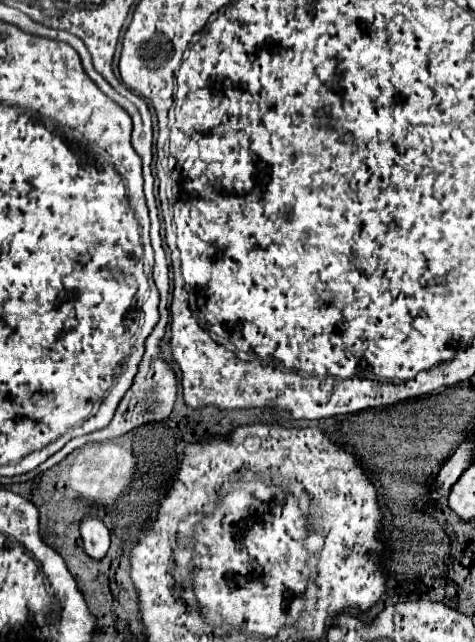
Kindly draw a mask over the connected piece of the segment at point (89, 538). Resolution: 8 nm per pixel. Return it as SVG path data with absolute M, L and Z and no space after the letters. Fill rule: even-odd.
M86 516L80 524L80 532L84 542L84 552L94 560L102 560L110 546L110 532L102 524L102 520Z

